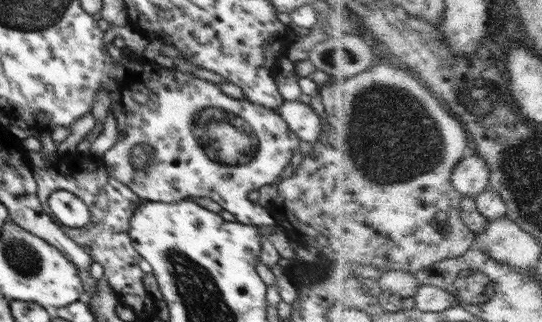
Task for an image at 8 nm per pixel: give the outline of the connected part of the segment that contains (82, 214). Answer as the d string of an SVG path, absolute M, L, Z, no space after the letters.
M68 190L53 191L49 195L48 206L57 222L72 229L84 227L91 221L89 208Z

